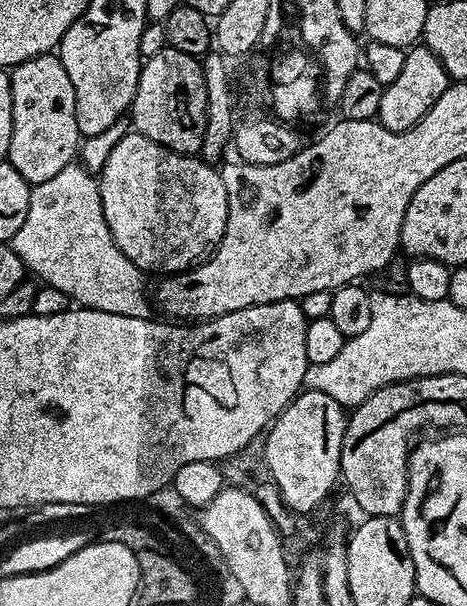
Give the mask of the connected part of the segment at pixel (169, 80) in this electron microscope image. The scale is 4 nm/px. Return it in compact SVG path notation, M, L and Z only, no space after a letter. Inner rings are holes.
M170 48L146 59L139 72L129 117L134 133L149 136L149 140L179 154L198 155L203 149L207 123L207 93L200 59Z

